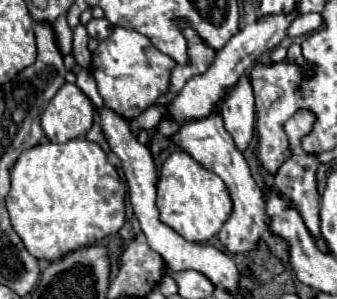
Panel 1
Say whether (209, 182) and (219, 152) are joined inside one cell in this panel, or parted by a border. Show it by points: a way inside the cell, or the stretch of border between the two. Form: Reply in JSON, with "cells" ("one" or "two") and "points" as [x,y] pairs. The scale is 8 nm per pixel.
{"cells":"two","points":[[181,150],[189,153],[197,163],[200,163],[205,169],[216,173],[223,180],[233,202],[233,212],[230,216]]}

